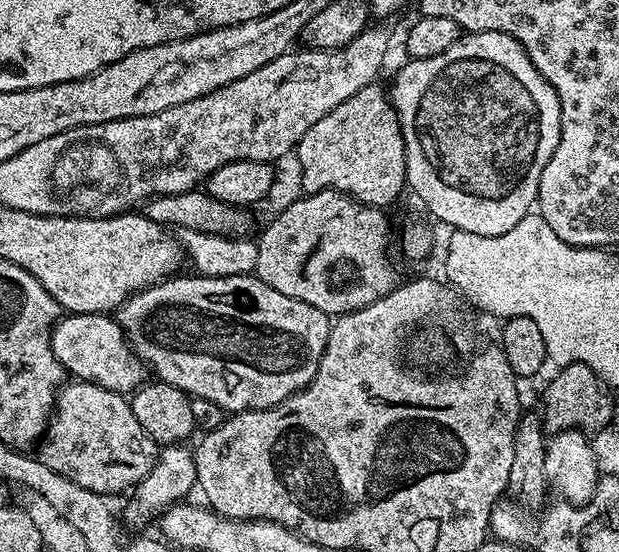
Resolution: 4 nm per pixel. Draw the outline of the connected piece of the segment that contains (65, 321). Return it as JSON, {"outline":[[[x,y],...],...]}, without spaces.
{"outline":[[[76,313],[63,316],[55,325],[50,342],[63,370],[71,378],[91,381],[94,385],[123,395],[133,394],[134,390],[139,389],[147,380],[147,365],[134,354],[134,348],[113,316],[105,313]]]}

